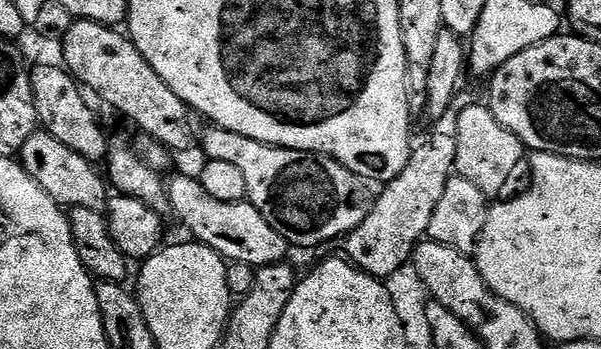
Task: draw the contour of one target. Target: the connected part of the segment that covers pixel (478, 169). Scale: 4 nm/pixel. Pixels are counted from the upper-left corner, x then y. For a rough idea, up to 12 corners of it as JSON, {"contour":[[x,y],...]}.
{"contour":[[485,104],[459,108],[453,172],[498,193],[524,146]]}

